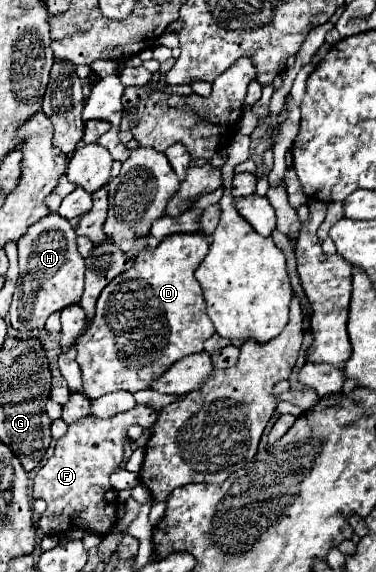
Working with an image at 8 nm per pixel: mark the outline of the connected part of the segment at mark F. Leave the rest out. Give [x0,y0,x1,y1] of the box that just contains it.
[33,405,159,537]

